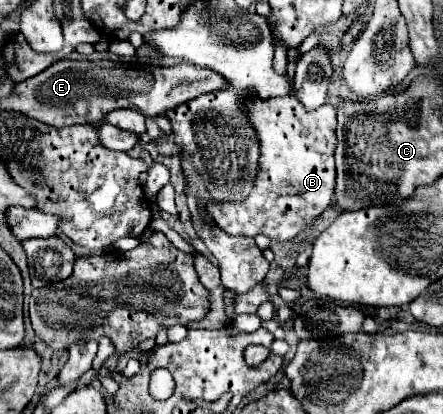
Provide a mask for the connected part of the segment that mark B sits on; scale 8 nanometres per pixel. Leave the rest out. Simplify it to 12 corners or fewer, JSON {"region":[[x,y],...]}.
{"region":[[244,103],[260,173],[208,205],[230,235],[288,241],[334,197],[336,111]]}

